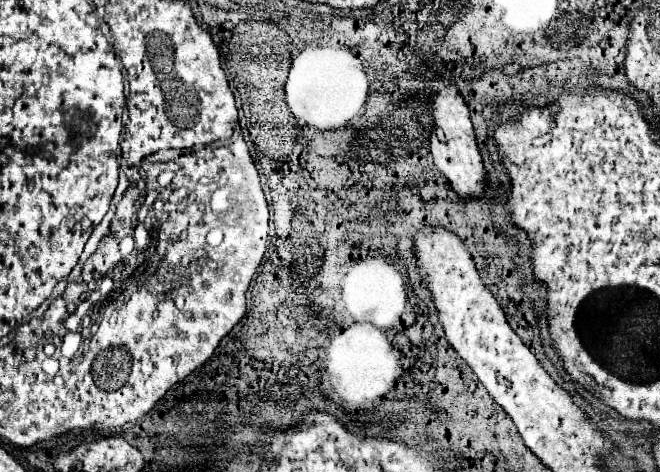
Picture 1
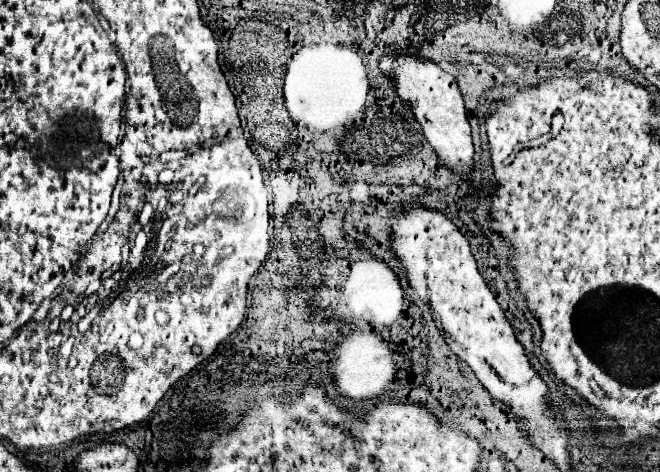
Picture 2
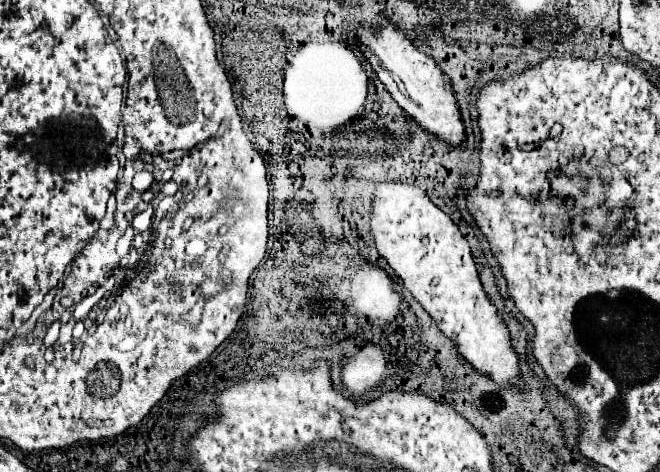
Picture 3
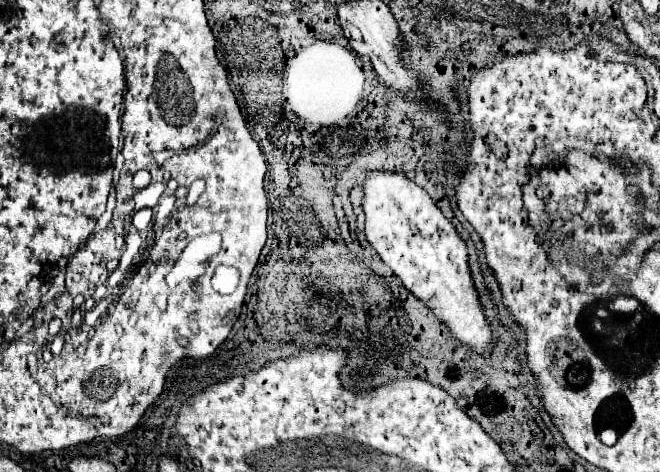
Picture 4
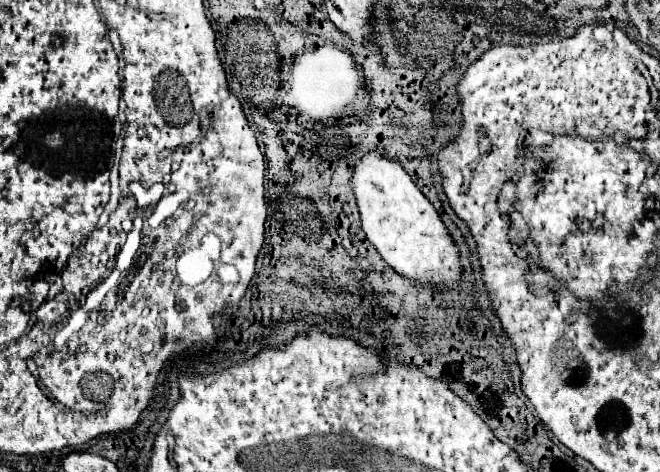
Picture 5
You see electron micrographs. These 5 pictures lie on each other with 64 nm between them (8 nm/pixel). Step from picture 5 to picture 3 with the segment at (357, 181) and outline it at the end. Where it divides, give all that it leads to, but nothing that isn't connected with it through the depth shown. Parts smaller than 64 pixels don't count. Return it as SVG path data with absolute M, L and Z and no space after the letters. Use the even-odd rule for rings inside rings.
M382 182L376 184L372 192L372 218L370 218L370 236L380 256L388 262L388 266L396 272L402 284L410 290L410 294L424 306L424 310L436 320L438 328L458 346L460 354L480 372L490 374L490 378L500 386L512 386L520 382L518 376L518 356L510 346L510 334L498 316L496 308L488 300L482 290L470 246L466 238L460 234L458 226L446 216L420 186L398 184L398 182Z

